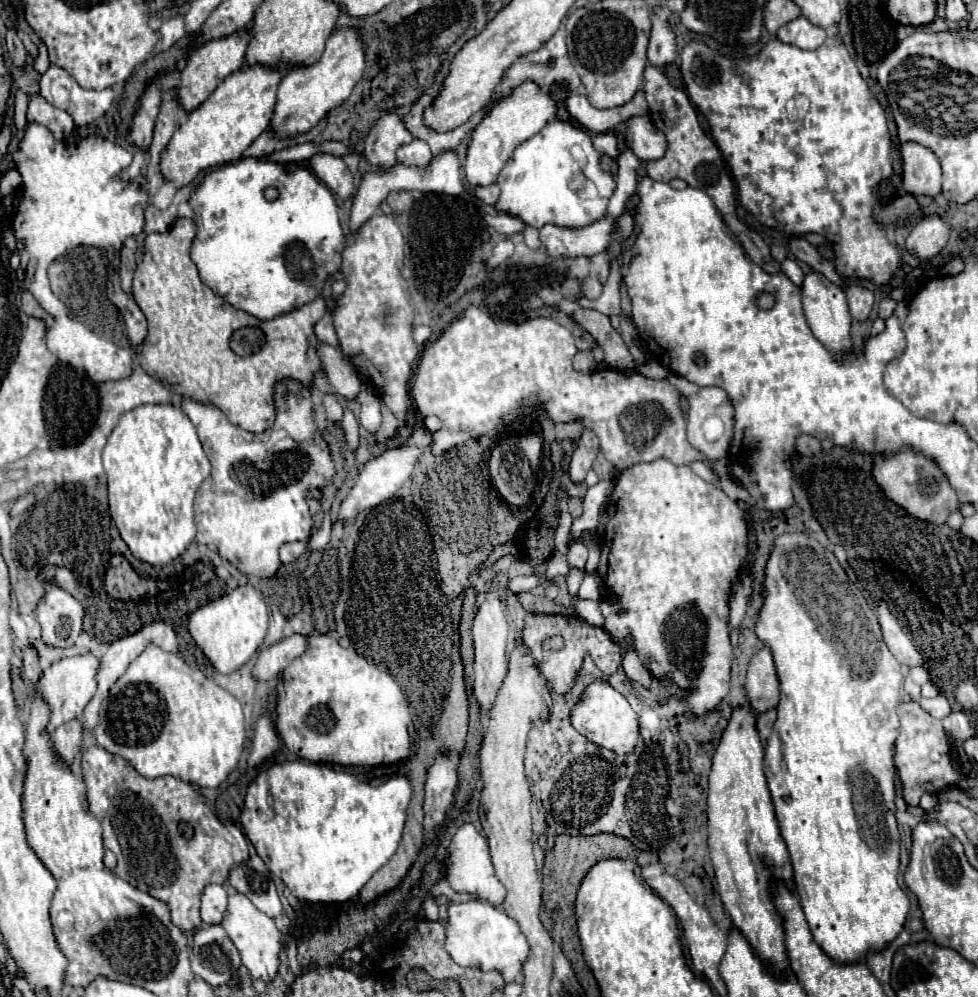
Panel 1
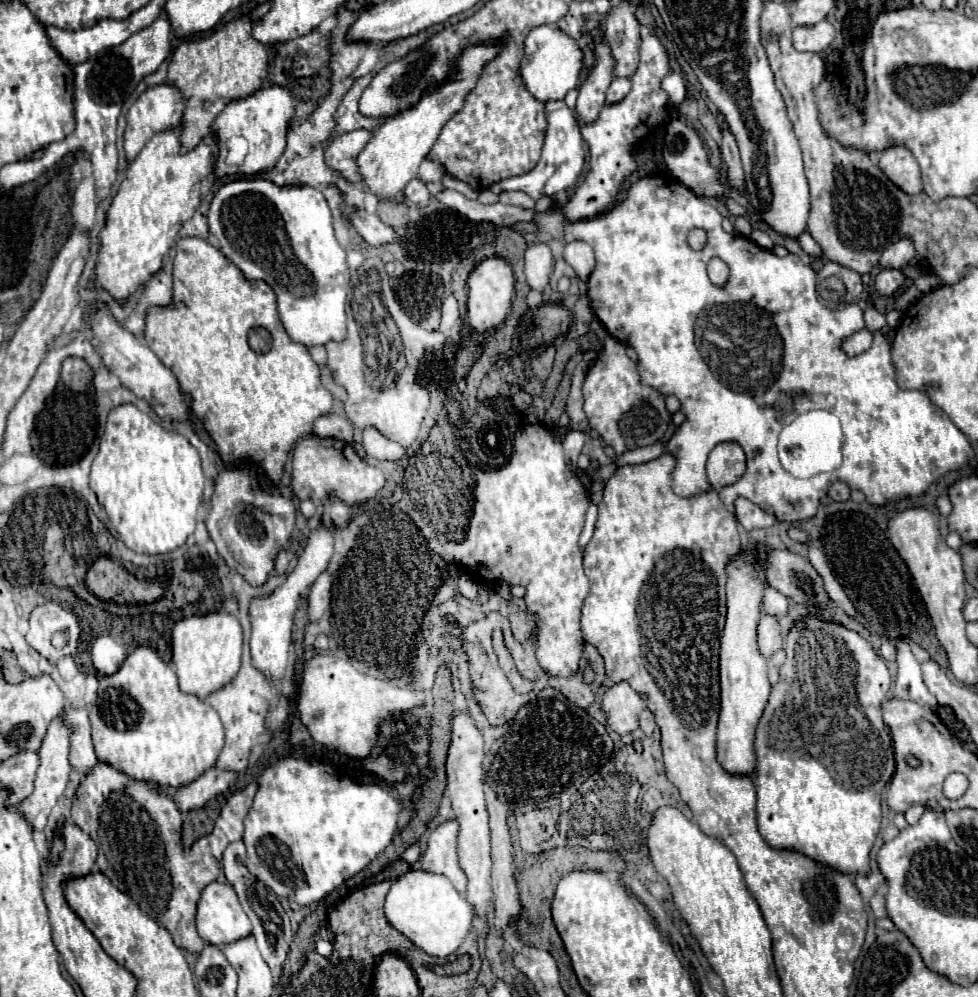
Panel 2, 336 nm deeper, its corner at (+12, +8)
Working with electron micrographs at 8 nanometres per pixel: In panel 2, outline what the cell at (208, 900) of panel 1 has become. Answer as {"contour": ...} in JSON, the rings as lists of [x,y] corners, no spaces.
{"contour":[[[210,882],[202,890],[202,896],[198,900],[198,912],[196,912],[196,928],[198,928],[198,934],[202,936],[202,940],[206,944],[214,944],[214,946],[224,946],[224,944],[236,942],[236,940],[252,934],[250,920],[248,920],[246,912],[242,910],[242,904],[238,902],[234,888],[228,882],[226,884]]]}

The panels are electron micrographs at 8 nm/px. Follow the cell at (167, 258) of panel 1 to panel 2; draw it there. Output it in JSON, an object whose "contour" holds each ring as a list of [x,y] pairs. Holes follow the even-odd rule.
{"contour":[[[182,238],[178,240],[176,244],[176,260],[174,260],[174,304],[172,306],[166,306],[166,308],[150,308],[148,310],[148,318],[146,318],[146,344],[152,348],[152,352],[160,358],[160,362],[170,368],[182,390],[184,392],[190,392],[194,402],[192,402],[192,410],[194,414],[204,422],[204,428],[208,430],[208,434],[212,436],[212,440],[216,442],[216,448],[218,448],[218,454],[222,456],[224,464],[226,466],[234,466],[234,464],[240,464],[240,462],[254,462],[258,468],[262,468],[262,472],[266,474],[266,478],[272,482],[272,486],[276,486],[280,482],[280,476],[282,476],[282,468],[284,468],[284,462],[294,446],[294,442],[302,436],[310,436],[312,434],[312,424],[318,416],[324,416],[330,412],[332,408],[332,396],[330,392],[322,386],[320,382],[320,368],[318,364],[312,360],[310,352],[302,346],[302,344],[296,344],[288,338],[280,318],[278,318],[278,310],[276,310],[276,294],[274,290],[264,282],[264,280],[246,280],[246,276],[240,272],[240,268],[236,264],[232,264],[218,248],[214,248],[212,244],[208,244],[206,240],[200,240],[200,238]],[[252,328],[266,328],[270,334],[272,334],[272,350],[266,352],[266,354],[256,354],[250,346],[248,346],[248,332]]]}

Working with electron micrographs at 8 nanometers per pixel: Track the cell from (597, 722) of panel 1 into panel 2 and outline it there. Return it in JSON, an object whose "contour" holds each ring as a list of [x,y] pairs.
{"contour":[[[618,682],[606,690],[602,708],[606,712],[608,726],[616,734],[624,736],[638,728],[638,718],[646,706],[638,692],[630,688],[628,682]]]}

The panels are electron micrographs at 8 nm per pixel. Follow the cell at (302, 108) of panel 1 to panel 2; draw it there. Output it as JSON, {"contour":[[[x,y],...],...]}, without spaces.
{"contour":[[[276,86],[260,88],[248,98],[234,100],[232,104],[228,104],[212,124],[212,134],[216,136],[216,144],[220,146],[218,160],[226,160],[226,142],[234,136],[242,136],[248,142],[248,152],[240,166],[228,166],[224,162],[216,162],[212,178],[218,180],[222,176],[232,176],[232,174],[260,174],[272,170],[286,148],[286,132],[292,112],[294,112],[294,96],[286,88],[276,88]]]}

